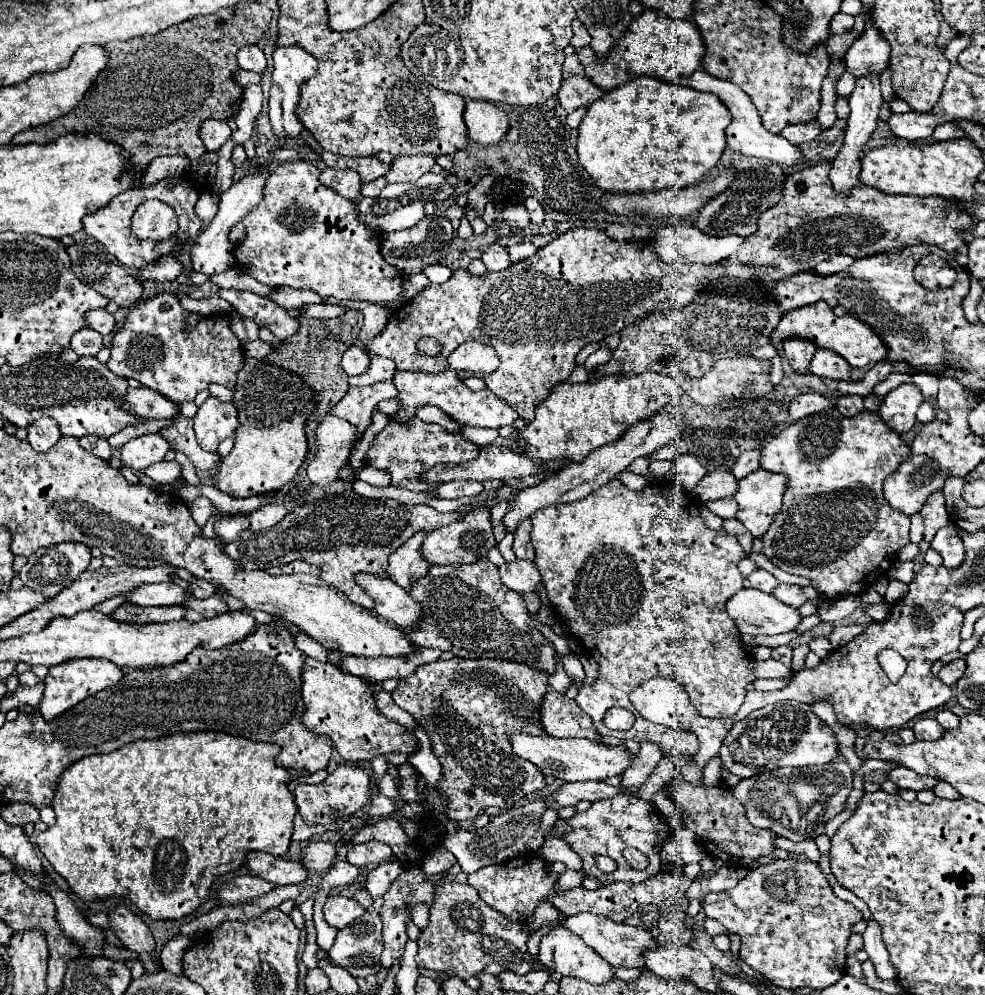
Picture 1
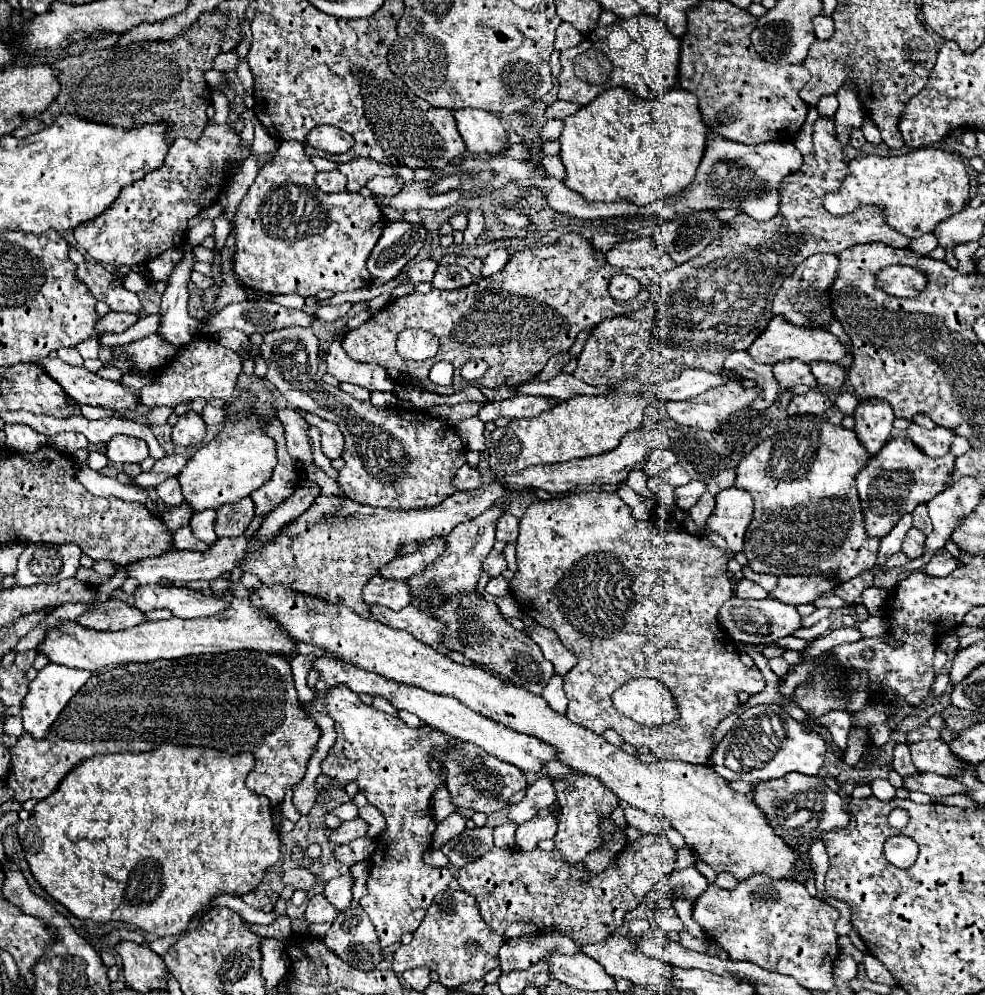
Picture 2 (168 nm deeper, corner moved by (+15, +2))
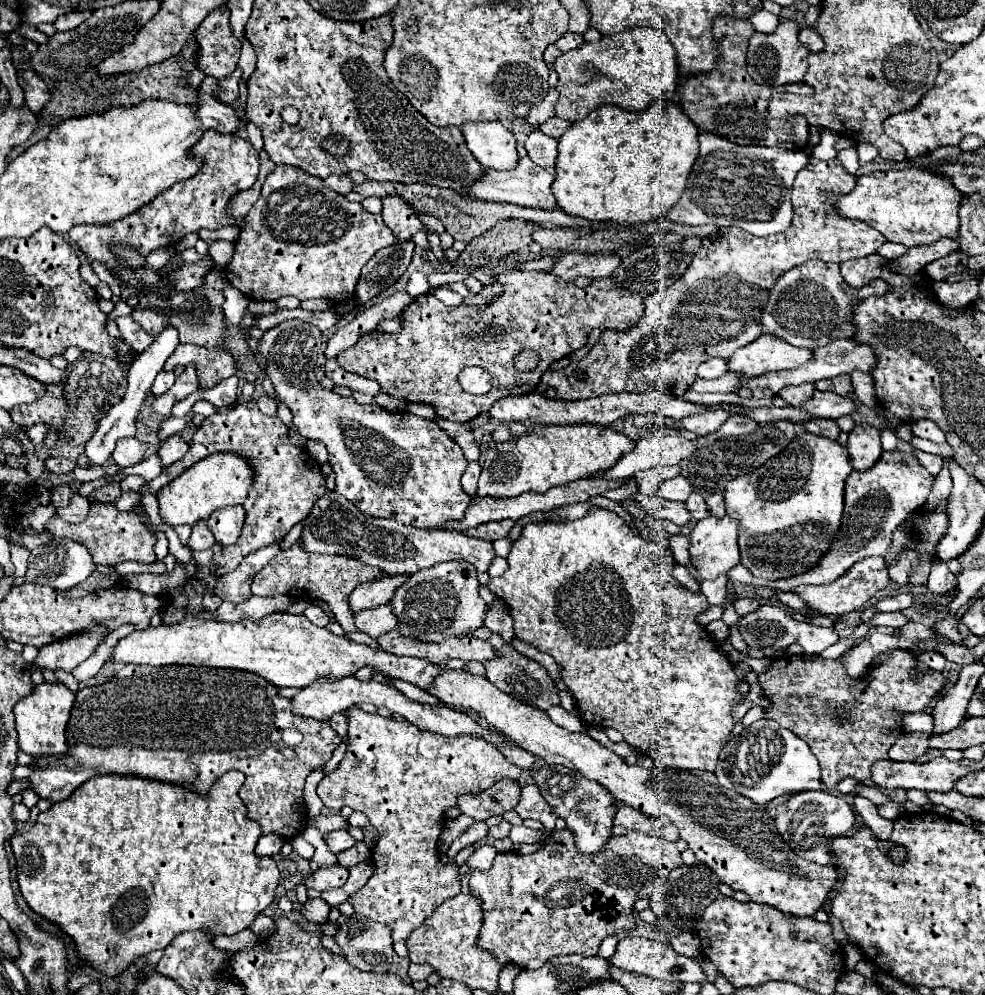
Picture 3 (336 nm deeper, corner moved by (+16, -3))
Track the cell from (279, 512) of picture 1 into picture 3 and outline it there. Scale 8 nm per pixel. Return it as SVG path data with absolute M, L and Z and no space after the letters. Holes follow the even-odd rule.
M242 505L224 507L220 511L214 511L208 517L208 527L216 537L216 543L220 545L234 545L240 539L242 527L244 527L246 511Z

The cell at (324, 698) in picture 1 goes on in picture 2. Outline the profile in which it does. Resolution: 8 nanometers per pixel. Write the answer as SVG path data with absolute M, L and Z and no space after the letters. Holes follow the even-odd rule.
M347 686L331 688L325 700L317 698L311 704L307 704L307 708L329 714L335 720L335 728L337 728L337 742L331 748L331 754L327 754L327 758L321 762L321 772L333 780L335 788L345 788L349 782L357 782L359 792L365 794L369 804L373 804L385 816L387 828L377 838L377 850L371 856L371 872L367 878L367 894L359 900L359 904L369 914L373 926L377 928L381 946L387 948L399 942L405 932L415 932L419 928L435 894L447 890L453 880L449 868L427 866L421 856L427 848L431 848L431 834L435 830L435 822L431 818L431 808L429 808L431 796L439 786L445 786L445 770L437 774L435 770L429 768L429 760L433 758L439 764L443 764L443 754L449 750L449 746L457 744L457 740L437 730L431 730L429 726L409 728L401 718L379 712L373 706L363 704L359 696L353 694Z

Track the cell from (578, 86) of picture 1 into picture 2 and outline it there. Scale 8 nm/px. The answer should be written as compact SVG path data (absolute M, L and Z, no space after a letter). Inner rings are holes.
M555 100L555 102L545 110L545 114L547 114L547 118L559 118L559 120L565 120L567 116L573 116L577 110L579 110L579 106L573 104L573 102Z

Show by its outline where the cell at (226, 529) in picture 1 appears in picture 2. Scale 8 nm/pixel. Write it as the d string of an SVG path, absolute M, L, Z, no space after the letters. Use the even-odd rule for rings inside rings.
M205 510L205 512L195 512L191 516L191 530L193 534L207 542L207 544L213 544L217 540L217 534L213 530L213 524L215 524L215 510Z

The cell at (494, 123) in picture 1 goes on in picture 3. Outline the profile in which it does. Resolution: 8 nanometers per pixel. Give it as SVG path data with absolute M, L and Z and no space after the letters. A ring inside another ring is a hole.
M470 121L462 125L470 153L484 167L512 169L518 163L516 139L500 121Z

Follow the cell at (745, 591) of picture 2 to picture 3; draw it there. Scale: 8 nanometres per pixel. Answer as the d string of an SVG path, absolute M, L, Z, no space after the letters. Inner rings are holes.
M740 597L736 603L734 603L734 609L738 615L746 615L750 611L756 611L756 607L760 605L760 599L756 597Z

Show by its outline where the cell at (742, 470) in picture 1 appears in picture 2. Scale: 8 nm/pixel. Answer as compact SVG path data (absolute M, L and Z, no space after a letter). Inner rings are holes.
M727 468L723 472L719 472L709 484L707 484L707 490L717 496L721 490L727 490L729 486L733 486L733 480L735 480L735 470L733 468Z

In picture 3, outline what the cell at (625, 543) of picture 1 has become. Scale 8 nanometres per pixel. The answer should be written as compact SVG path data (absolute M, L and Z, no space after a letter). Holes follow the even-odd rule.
M590 507L590 511L578 519L568 523L528 523L522 529L522 535L518 541L514 541L512 551L508 555L508 571L502 577L494 577L490 583L490 591L500 597L510 609L510 615L514 619L514 633L518 639L532 643L540 651L552 655L558 665L564 667L562 681L568 687L568 693L574 697L580 719L584 719L586 725L598 727L598 729L618 729L624 735L624 741L632 747L640 749L640 753L650 755L656 763L656 767L674 767L674 769L702 769L702 771L714 771L718 763L718 755L722 747L728 741L728 735L734 729L734 717L732 709L740 703L744 703L748 693L740 691L740 679L734 671L734 665L730 659L718 651L716 643L708 635L706 627L702 627L696 617L704 613L710 603L704 597L704 593L694 593L686 587L682 587L674 577L672 569L676 565L672 549L664 549L658 543L650 543L642 537L636 537L630 529L630 525L616 515L614 511L602 509L602 507Z

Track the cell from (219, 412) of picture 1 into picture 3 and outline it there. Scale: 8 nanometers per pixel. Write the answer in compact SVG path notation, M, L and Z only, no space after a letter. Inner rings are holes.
M172 435L162 443L158 455L162 459L162 465L172 465L180 461L186 455L186 451L188 451L188 441L182 435Z

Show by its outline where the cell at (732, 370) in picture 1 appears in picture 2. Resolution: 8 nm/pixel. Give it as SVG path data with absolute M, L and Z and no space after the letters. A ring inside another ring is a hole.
M733 378L723 386L703 392L701 396L683 402L669 402L667 412L677 424L717 430L733 412L747 408L757 396L759 390L745 390L739 380Z

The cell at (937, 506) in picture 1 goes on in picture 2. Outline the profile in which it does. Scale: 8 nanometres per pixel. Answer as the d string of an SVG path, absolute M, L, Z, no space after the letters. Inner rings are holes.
M911 528L903 540L903 548L901 552L909 558L909 560L915 560L919 558L923 552L925 552L925 536L923 532L919 532L917 528Z

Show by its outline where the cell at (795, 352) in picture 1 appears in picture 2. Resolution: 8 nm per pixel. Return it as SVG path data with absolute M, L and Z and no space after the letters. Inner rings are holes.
M797 360L777 362L773 366L773 374L775 374L775 380L779 382L779 386L783 390L793 388L797 384L805 384L805 386L811 386L811 388L817 386L817 380L813 378L809 366L803 364L803 362L797 362Z

